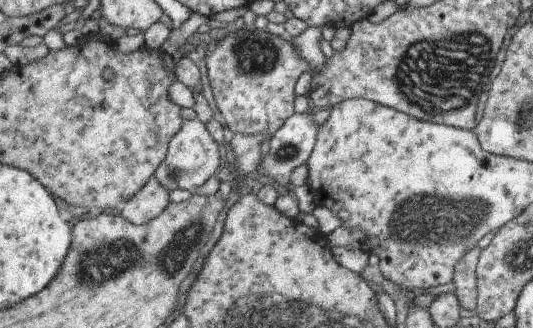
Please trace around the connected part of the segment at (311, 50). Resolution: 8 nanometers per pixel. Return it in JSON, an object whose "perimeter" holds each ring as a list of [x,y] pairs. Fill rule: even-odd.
{"perimeter":[[[307,26],[300,35],[289,38],[296,54],[303,59],[311,71],[320,71],[326,65],[326,59],[319,49],[321,26]]]}

